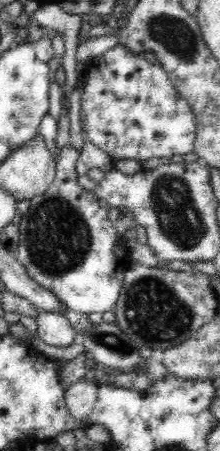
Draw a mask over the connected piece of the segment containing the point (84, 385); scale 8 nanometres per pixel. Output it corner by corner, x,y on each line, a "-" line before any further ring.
79,379
64,390
66,407
77,420
88,420
97,395
98,385
95,379

